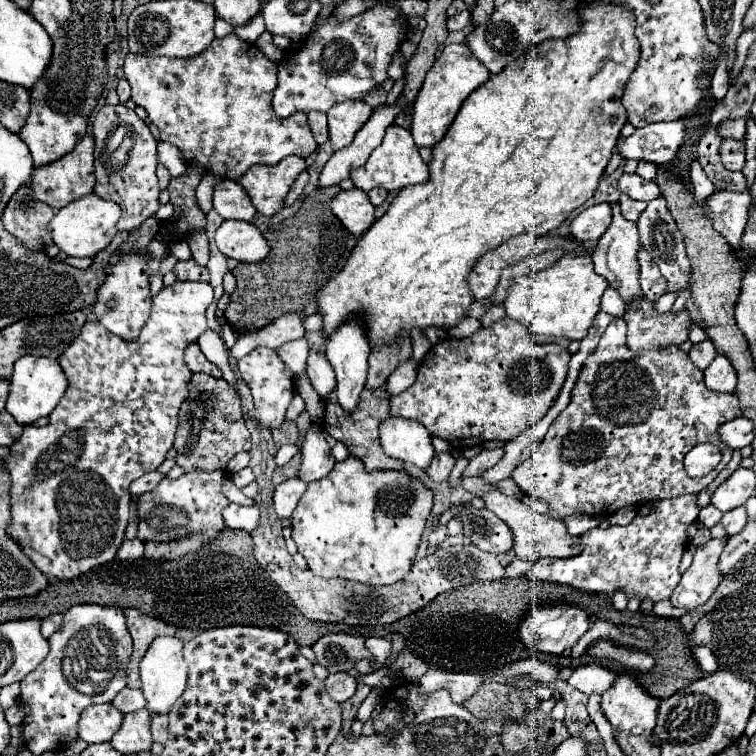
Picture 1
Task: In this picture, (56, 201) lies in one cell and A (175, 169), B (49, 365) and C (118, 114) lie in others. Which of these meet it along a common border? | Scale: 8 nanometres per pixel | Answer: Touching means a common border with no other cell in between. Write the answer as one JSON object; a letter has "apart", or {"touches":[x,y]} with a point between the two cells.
{"A":"apart","B":"apart","C":{"touches":[93,160]}}

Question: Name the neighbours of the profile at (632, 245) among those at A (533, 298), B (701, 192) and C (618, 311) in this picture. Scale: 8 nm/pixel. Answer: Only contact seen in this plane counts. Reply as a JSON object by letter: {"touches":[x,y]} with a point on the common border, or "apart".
{"A":{"touches":[595,270]},"B":"apart","C":{"touches":[618,293]}}

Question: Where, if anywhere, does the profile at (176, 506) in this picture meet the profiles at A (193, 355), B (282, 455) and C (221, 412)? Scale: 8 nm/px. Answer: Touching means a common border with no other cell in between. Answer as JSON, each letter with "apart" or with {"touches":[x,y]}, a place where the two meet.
{"A":"apart","B":"apart","C":{"touches":[205,471]}}

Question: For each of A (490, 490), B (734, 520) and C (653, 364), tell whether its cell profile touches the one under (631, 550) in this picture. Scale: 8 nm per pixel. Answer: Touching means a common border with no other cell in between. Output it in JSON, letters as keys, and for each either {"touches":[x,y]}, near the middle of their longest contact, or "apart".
{"A":{"touches":[564,557]},"B":"apart","C":{"touches":[675,497]}}

